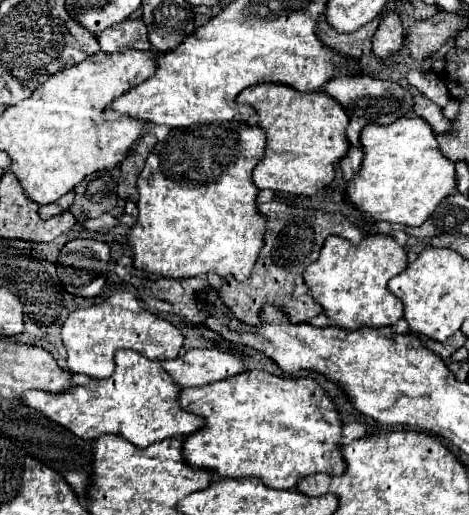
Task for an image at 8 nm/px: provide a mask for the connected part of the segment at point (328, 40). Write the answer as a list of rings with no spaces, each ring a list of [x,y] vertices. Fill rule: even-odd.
[[[382,16],[374,18],[374,22],[368,22],[366,26],[362,26],[360,30],[356,30],[352,34],[336,34],[336,32],[332,32],[330,24],[324,18],[320,18],[318,26],[316,26],[316,38],[330,50],[346,54],[350,58],[362,58],[362,56],[370,54],[370,50],[372,50],[372,34],[376,32],[376,28],[380,24],[380,18]]]

